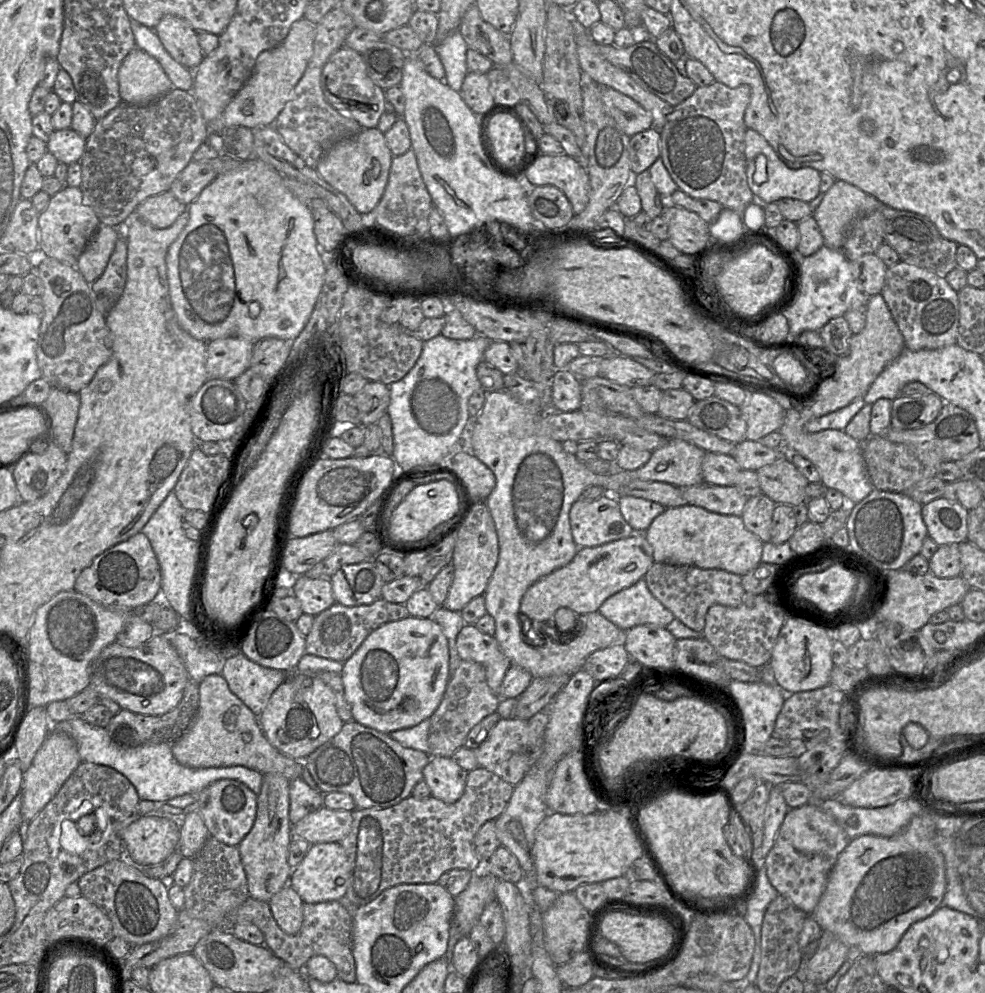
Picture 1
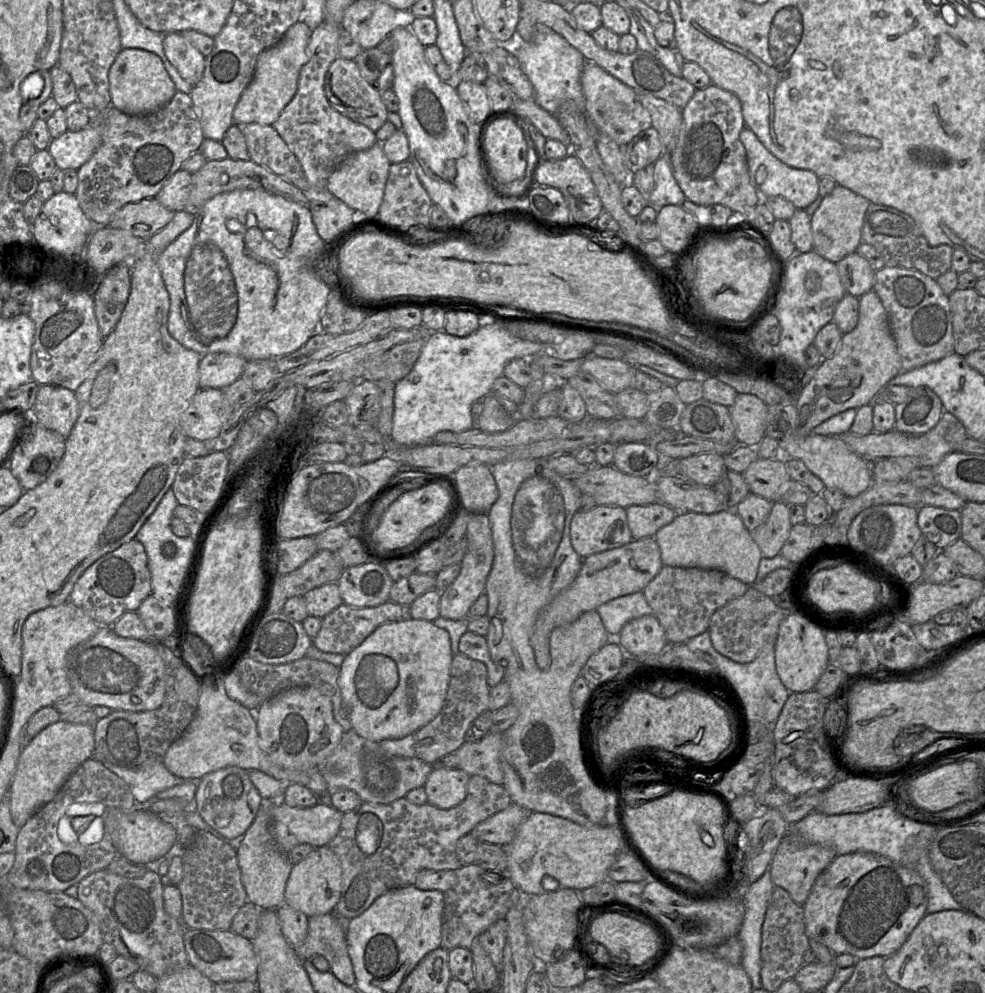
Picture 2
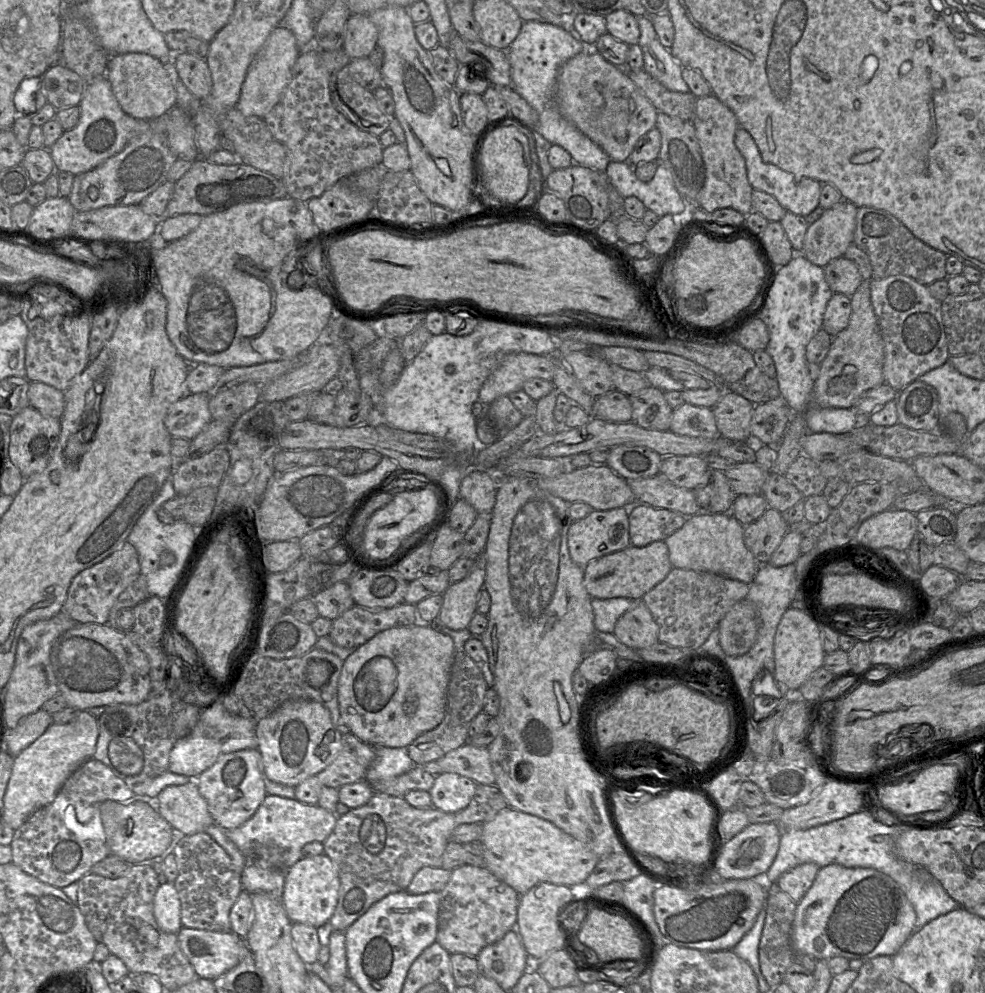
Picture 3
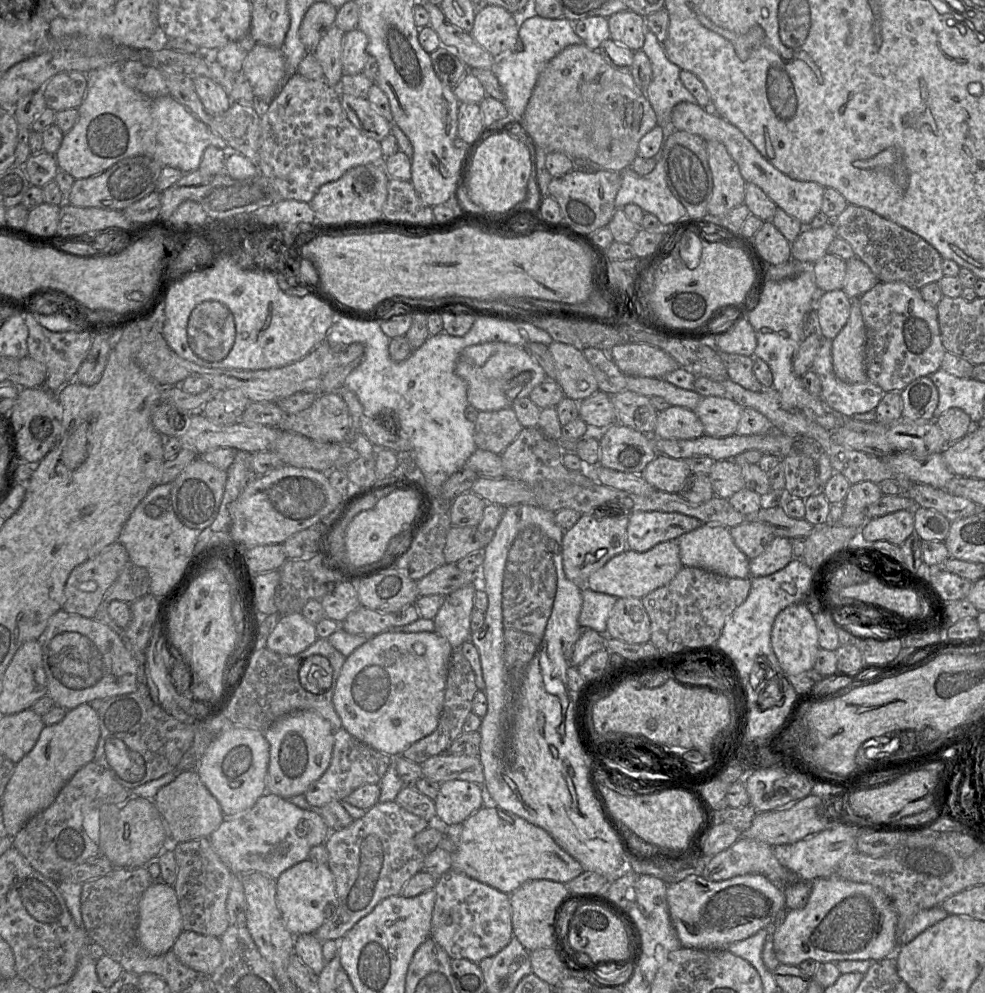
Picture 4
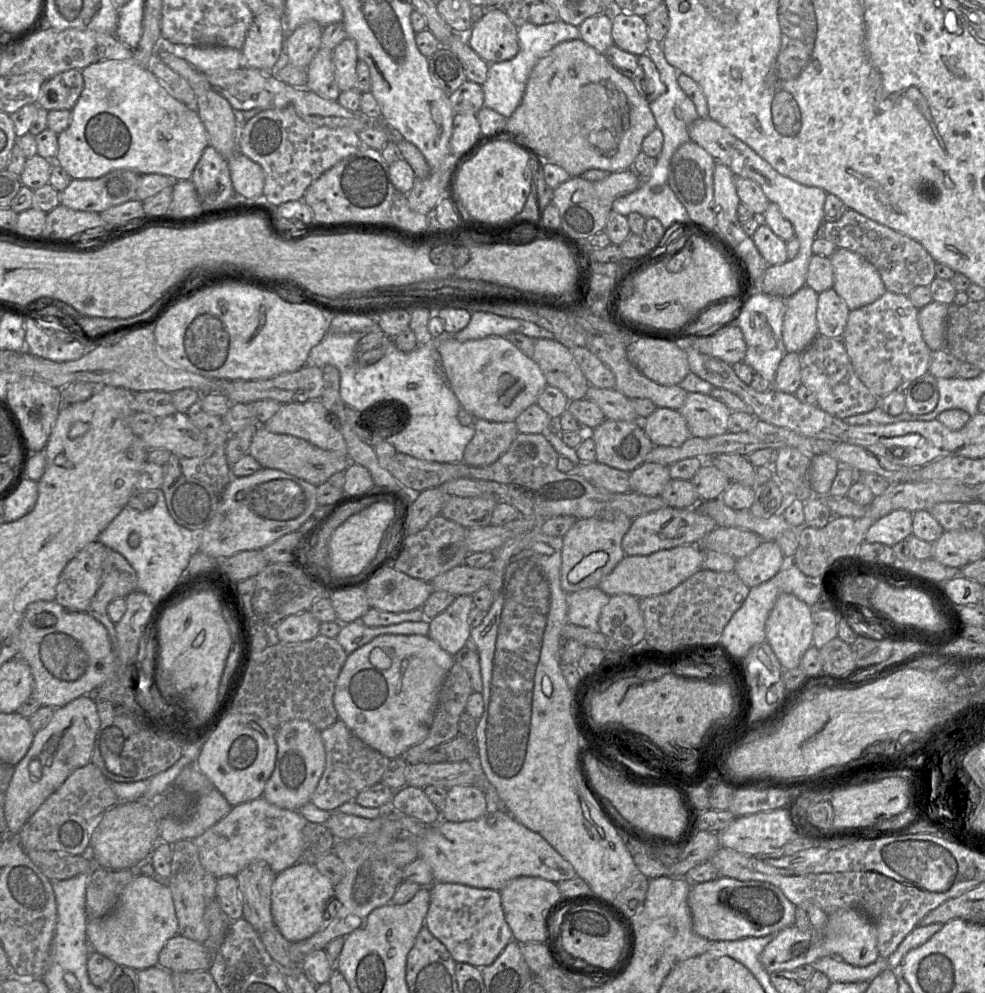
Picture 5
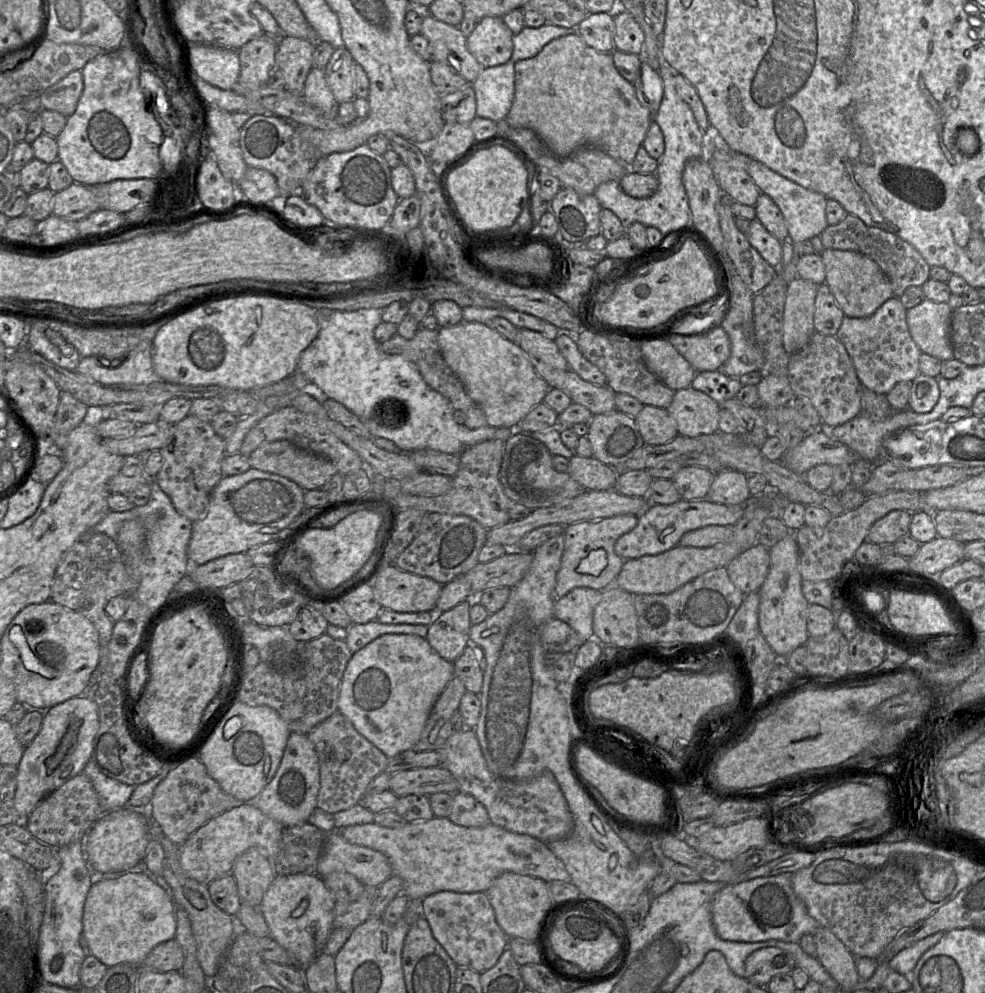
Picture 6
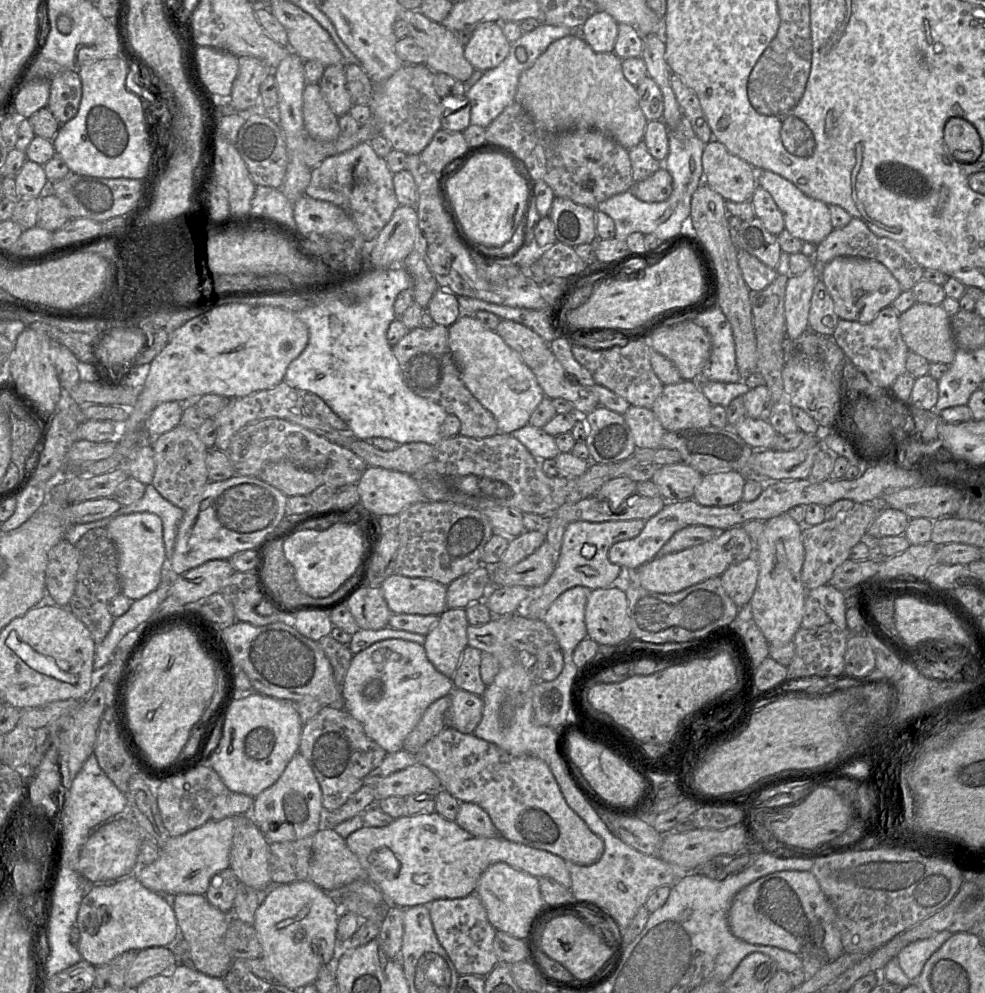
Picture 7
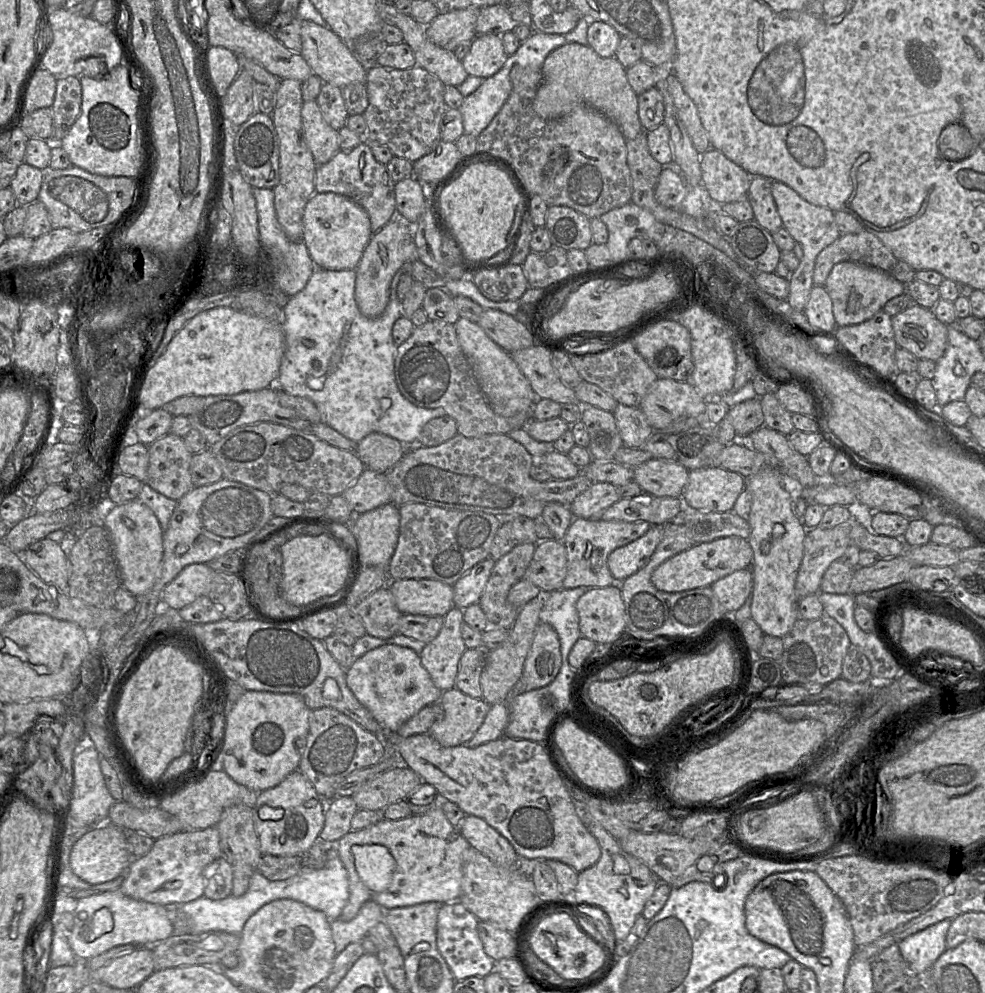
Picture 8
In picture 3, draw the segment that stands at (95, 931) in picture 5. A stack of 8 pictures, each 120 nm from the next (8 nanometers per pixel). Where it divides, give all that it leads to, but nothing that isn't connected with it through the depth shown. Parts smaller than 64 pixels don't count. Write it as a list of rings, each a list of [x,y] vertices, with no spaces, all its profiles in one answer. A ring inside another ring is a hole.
[[[174,883],[159,885],[154,895],[153,914],[163,932],[177,934],[181,929],[181,903]]]

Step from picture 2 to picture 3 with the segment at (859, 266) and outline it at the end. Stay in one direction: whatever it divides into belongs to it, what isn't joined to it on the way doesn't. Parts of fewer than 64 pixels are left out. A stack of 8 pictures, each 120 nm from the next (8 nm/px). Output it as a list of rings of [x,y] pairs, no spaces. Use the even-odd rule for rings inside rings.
[[[843,256],[833,259],[823,269],[825,280],[833,293],[851,297],[862,282],[857,265]]]

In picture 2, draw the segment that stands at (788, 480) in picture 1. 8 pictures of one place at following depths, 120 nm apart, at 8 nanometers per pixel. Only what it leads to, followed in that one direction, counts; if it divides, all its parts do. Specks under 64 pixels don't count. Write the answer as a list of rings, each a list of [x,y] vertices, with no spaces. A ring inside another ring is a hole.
[[[783,457],[759,458],[752,462],[742,475],[750,493],[771,502],[781,501],[781,497],[786,491],[786,482],[790,480]]]

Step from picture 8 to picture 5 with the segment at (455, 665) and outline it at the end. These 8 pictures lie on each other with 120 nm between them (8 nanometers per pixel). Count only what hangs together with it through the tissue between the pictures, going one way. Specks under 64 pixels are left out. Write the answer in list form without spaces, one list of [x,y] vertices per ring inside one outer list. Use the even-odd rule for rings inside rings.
[[[458,595],[440,614],[429,621],[428,637],[451,654],[465,646],[472,630],[468,615],[473,607],[471,595]]]

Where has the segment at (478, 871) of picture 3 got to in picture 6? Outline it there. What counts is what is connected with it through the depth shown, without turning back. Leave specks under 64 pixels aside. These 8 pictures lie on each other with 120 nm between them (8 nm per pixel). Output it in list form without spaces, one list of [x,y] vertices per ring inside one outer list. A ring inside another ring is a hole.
[[[439,891],[430,894],[422,899],[422,915],[428,921],[434,938],[457,966],[481,974],[492,968],[508,947],[509,938],[498,925],[485,892]]]

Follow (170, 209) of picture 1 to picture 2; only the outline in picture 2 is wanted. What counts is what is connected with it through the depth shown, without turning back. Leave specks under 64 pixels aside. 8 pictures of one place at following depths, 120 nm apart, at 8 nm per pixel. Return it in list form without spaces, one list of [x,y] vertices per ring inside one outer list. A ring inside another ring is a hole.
[[[148,198],[124,205],[114,214],[108,226],[129,231],[137,238],[148,240],[162,230],[174,214],[156,198]]]

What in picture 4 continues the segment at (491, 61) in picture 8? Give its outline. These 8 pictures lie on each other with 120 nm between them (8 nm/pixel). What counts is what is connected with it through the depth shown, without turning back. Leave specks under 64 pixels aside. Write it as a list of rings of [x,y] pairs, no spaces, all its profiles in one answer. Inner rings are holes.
[[[488,4],[481,11],[476,13],[474,26],[470,34],[473,39],[492,56],[501,56],[521,47],[518,36],[519,23],[520,17],[518,15],[510,13],[503,7]]]

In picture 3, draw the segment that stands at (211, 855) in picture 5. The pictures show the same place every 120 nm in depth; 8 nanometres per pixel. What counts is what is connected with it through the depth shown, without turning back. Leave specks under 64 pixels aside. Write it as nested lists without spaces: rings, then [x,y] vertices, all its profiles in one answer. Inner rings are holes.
[[[267,794],[249,820],[238,828],[225,831],[249,862],[263,868],[286,871],[303,857],[302,849],[307,843],[323,843],[327,839],[337,819],[336,814],[318,804],[310,805],[296,799]]]

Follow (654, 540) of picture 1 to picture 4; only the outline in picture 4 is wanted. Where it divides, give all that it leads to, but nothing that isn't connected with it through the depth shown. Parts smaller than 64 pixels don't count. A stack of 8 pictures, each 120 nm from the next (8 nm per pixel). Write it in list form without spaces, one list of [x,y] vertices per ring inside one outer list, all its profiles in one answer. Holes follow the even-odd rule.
[[[703,523],[697,529],[676,539],[683,567],[702,568],[729,578],[749,578],[750,560],[735,545],[730,528],[718,524]]]

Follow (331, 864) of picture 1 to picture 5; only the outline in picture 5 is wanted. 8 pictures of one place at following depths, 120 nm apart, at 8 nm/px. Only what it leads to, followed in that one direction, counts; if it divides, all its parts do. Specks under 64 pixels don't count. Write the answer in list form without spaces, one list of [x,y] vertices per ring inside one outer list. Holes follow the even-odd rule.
[[[298,862],[293,866],[277,873],[272,885],[271,912],[274,924],[283,937],[289,942],[295,943],[313,936],[325,925],[325,909],[330,911],[329,903],[334,897],[334,886],[314,864]]]

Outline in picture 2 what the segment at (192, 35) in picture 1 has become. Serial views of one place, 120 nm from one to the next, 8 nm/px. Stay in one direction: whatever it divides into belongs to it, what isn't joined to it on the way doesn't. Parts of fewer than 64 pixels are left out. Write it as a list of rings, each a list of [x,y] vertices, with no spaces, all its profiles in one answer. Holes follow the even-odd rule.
[[[180,32],[163,34],[163,49],[183,79],[196,85],[202,78],[205,56]]]

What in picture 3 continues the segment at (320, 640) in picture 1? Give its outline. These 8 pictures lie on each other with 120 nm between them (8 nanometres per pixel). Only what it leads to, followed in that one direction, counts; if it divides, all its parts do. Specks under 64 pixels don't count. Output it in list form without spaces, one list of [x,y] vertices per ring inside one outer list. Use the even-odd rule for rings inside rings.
[[[406,602],[382,610],[354,605],[332,621],[328,636],[340,647],[356,649],[381,631],[417,622],[416,606]]]

